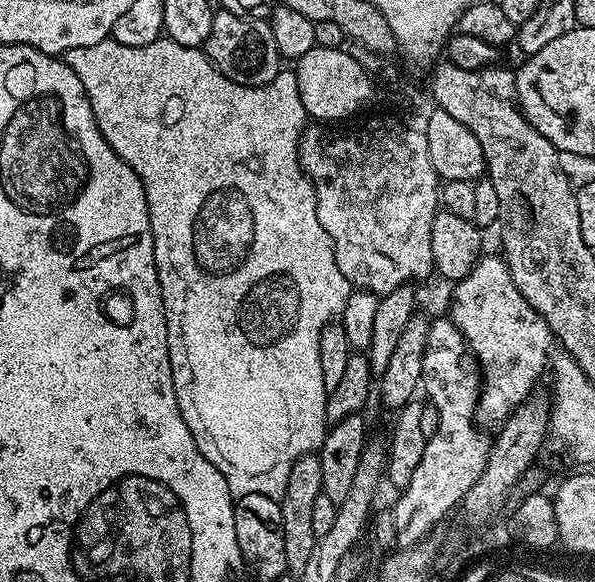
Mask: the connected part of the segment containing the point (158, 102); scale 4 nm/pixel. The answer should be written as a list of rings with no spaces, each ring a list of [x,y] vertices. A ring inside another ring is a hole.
[[[108,37],[103,39],[97,45],[89,45],[81,49],[73,49],[66,52],[65,62],[72,67],[77,73],[77,77],[81,77],[81,85],[85,85],[85,93],[89,97],[89,105],[93,109],[93,117],[97,121],[97,125],[101,129],[101,133],[105,137],[105,141],[109,141],[109,145],[113,149],[113,153],[117,153],[117,157],[121,157],[121,161],[125,161],[135,170],[137,177],[141,177],[141,185],[145,189],[145,197],[149,205],[149,217],[151,218],[151,232],[153,233],[153,253],[155,254],[155,264],[157,265],[157,275],[159,284],[161,285],[161,295],[163,304],[165,305],[165,317],[167,318],[167,344],[169,345],[169,365],[173,369],[173,385],[177,393],[177,405],[181,409],[181,417],[185,417],[185,425],[189,425],[189,433],[193,433],[193,441],[197,441],[197,449],[201,449],[201,453],[205,455],[210,463],[215,463],[221,474],[227,478],[227,484],[231,490],[232,496],[238,497],[248,495],[249,493],[261,493],[272,497],[281,497],[287,488],[287,475],[293,469],[293,465],[302,455],[309,455],[318,452],[323,445],[323,439],[327,436],[329,424],[327,422],[327,397],[328,393],[325,389],[325,382],[322,380],[321,371],[321,349],[319,342],[321,341],[322,331],[325,330],[328,324],[336,317],[342,316],[345,309],[345,301],[349,301],[352,293],[352,286],[349,280],[345,277],[345,273],[341,273],[341,269],[337,265],[337,258],[334,257],[334,241],[330,239],[330,233],[322,228],[321,222],[317,217],[317,197],[315,196],[315,187],[309,176],[304,174],[303,167],[299,161],[299,142],[303,136],[305,128],[309,123],[307,110],[303,108],[301,101],[301,93],[297,85],[297,77],[294,70],[280,70],[279,76],[271,83],[266,83],[263,87],[248,87],[245,83],[235,83],[232,79],[226,79],[207,58],[206,54],[198,47],[186,47],[185,45],[177,45],[173,40],[166,37],[160,37],[155,43],[150,43],[144,47],[130,47],[129,45],[121,45],[116,43],[114,39]]]

